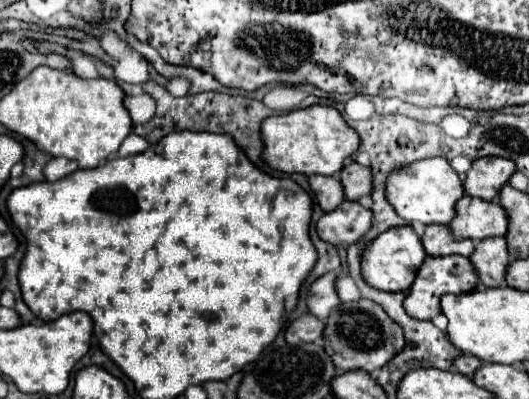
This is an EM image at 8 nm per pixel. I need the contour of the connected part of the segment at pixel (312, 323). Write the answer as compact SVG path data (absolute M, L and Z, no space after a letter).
M303 315L286 327L285 340L293 347L301 343L313 343L323 337L323 327L325 323L321 323L317 317Z

